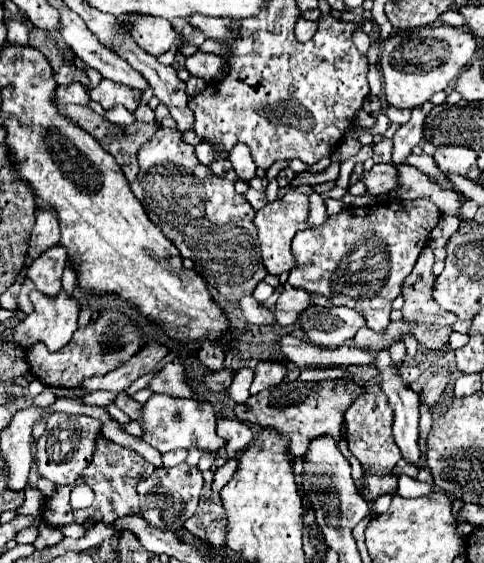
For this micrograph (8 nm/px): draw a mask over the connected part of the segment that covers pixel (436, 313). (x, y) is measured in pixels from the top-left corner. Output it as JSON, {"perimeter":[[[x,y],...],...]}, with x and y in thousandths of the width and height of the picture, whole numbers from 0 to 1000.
{"perimeter":[[[882,437],[874,440],[853,483],[841,490],[833,504],[833,529],[837,544],[829,547],[833,568],[845,575],[899,575],[899,579],[932,579],[944,572],[944,561],[936,554],[915,551],[895,533],[895,487],[899,455],[895,444]]]}

